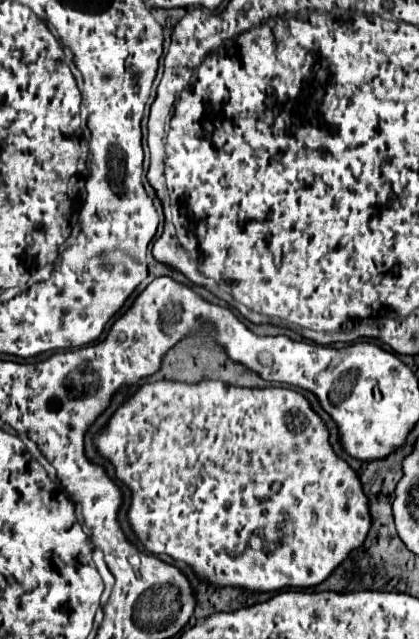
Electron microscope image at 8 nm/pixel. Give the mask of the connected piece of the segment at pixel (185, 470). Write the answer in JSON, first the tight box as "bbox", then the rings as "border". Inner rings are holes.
{"bbox":[94,379,372,591],"border":[[[162,379],[156,383],[145,383],[129,399],[126,399],[110,417],[106,427],[94,435],[94,447],[96,451],[108,459],[114,469],[118,479],[130,489],[130,509],[128,509],[128,521],[132,531],[136,533],[138,541],[154,555],[168,555],[174,561],[186,563],[196,577],[208,581],[214,587],[240,587],[246,591],[278,591],[284,587],[316,587],[322,581],[326,581],[336,567],[350,557],[350,553],[358,547],[364,545],[366,535],[372,527],[372,515],[370,515],[370,499],[364,493],[362,481],[358,473],[344,461],[340,459],[330,443],[330,431],[322,417],[312,409],[310,401],[286,387],[264,387],[264,389],[248,389],[248,387],[238,387],[238,385],[226,385],[224,381],[212,381],[212,379],[202,379],[200,383],[186,383],[186,381],[170,381]],[[268,531],[280,531],[276,539],[268,539]],[[246,539],[252,539],[252,561],[250,559],[236,559],[230,557],[234,551],[242,551],[242,543]]]}

